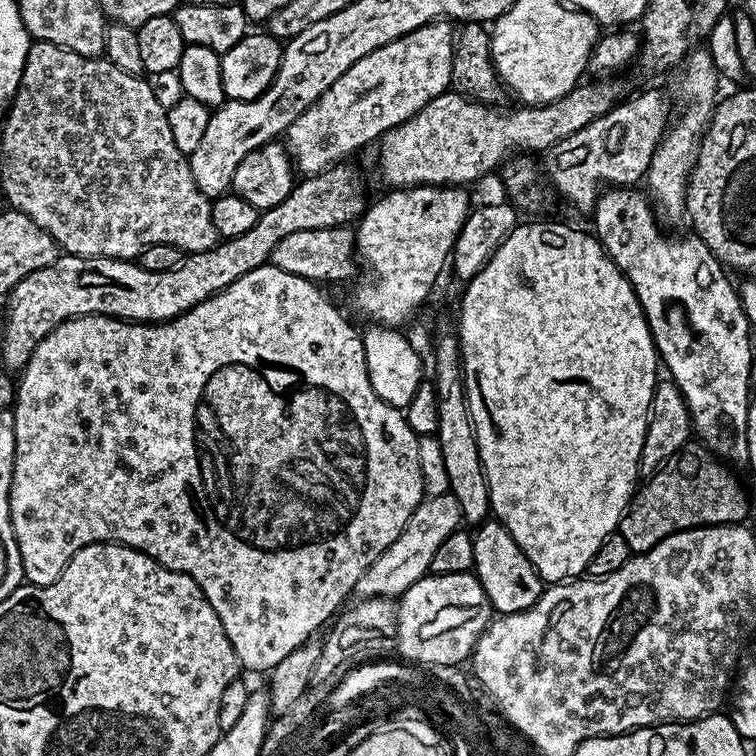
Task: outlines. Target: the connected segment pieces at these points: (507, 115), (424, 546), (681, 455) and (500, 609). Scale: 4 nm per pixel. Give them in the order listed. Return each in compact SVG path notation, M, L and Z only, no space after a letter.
M587 84L567 92L561 100L553 104L520 106L517 112L496 112L493 105L481 104L455 90L435 96L422 110L418 110L407 122L385 132L378 141L380 147L380 176L393 189L414 188L422 184L437 186L468 186L471 180L480 180L487 172L501 167L513 154L543 153L553 144L560 144L570 134L582 130L599 116L605 116L616 107L621 99L620 88L616 84Z
M451 494L428 496L421 500L396 541L365 570L362 578L358 578L354 589L355 595L362 600L369 600L375 596L385 598L403 596L407 588L414 586L414 582L429 575L438 546L442 546L442 541L450 538L450 534L457 531L461 524L460 503Z
M689 442L683 448L661 464L654 475L647 477L633 495L627 512L620 518L619 531L622 538L632 547L633 553L651 552L653 546L674 532L684 532L688 528L709 528L712 524L738 524L748 512L748 500L744 497L744 488L736 481L725 461L717 458L699 442Z
M489 518L475 529L474 536L474 574L479 578L493 609L500 614L524 612L531 604L538 602L546 587L545 581L541 580L503 524L495 518Z

